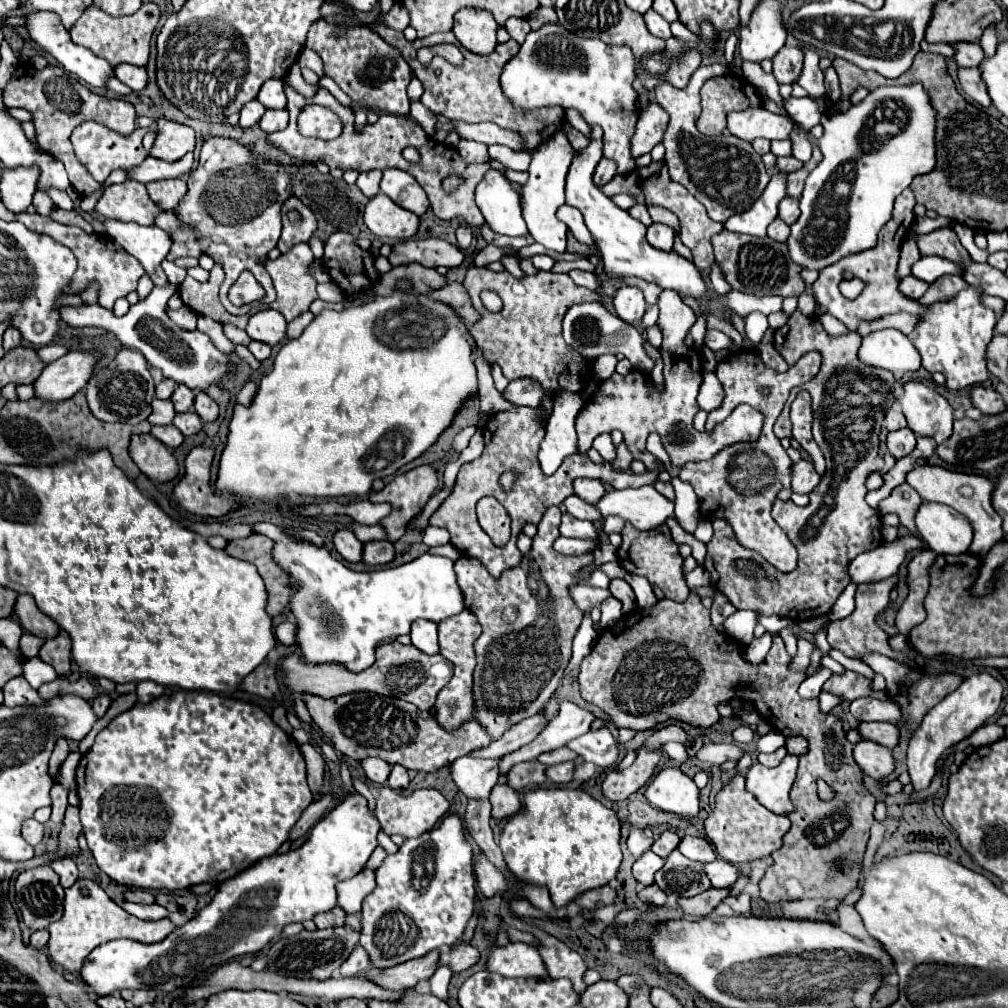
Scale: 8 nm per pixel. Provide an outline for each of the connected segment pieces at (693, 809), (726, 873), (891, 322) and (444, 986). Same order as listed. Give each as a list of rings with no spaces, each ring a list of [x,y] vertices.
[[[663,767],[645,791],[647,801],[665,811],[681,817],[697,817],[699,789],[689,775],[675,767]]]
[[[715,859],[707,863],[705,873],[711,879],[713,887],[731,887],[737,881],[737,867],[723,859]]]
[[[904,311],[886,315],[885,317],[881,317],[875,321],[864,321],[864,324],[862,324],[862,337],[873,331],[885,328],[898,329],[908,336],[913,332],[917,322],[917,317]]]
[[[447,966],[438,967],[430,979],[431,992],[443,1001],[448,1000],[448,987],[453,972]]]

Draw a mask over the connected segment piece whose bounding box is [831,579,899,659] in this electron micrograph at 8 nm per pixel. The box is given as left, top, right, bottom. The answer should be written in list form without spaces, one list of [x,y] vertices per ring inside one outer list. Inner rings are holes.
[[[885,579],[885,581],[877,581],[877,583],[867,583],[867,585],[859,585],[857,593],[855,593],[855,611],[839,621],[833,621],[833,629],[831,629],[831,645],[835,649],[839,649],[841,653],[845,653],[851,659],[861,659],[863,655],[869,653],[881,653],[881,655],[893,655],[893,659],[899,659],[899,655],[895,655],[895,651],[891,651],[889,647],[889,637],[883,629],[877,627],[875,623],[875,615],[879,611],[883,611],[889,603],[889,591],[895,585],[895,579]]]

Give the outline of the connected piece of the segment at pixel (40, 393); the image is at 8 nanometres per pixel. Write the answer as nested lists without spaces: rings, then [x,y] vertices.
[[[69,351],[61,359],[49,363],[45,371],[41,371],[39,379],[33,381],[35,397],[45,401],[63,401],[73,397],[87,385],[99,359],[99,351]]]

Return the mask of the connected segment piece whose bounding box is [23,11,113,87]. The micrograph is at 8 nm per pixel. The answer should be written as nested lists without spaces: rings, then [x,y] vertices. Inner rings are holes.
[[[39,11],[39,13],[29,13],[23,15],[25,19],[25,29],[31,37],[31,41],[35,41],[39,47],[43,47],[53,59],[57,59],[69,73],[81,77],[83,81],[87,81],[93,87],[105,87],[105,79],[109,75],[113,75],[113,67],[105,61],[95,57],[89,49],[79,47],[73,43],[73,39],[69,39],[69,31],[65,27],[61,27],[61,19],[57,19],[57,15],[53,15],[51,11]]]

